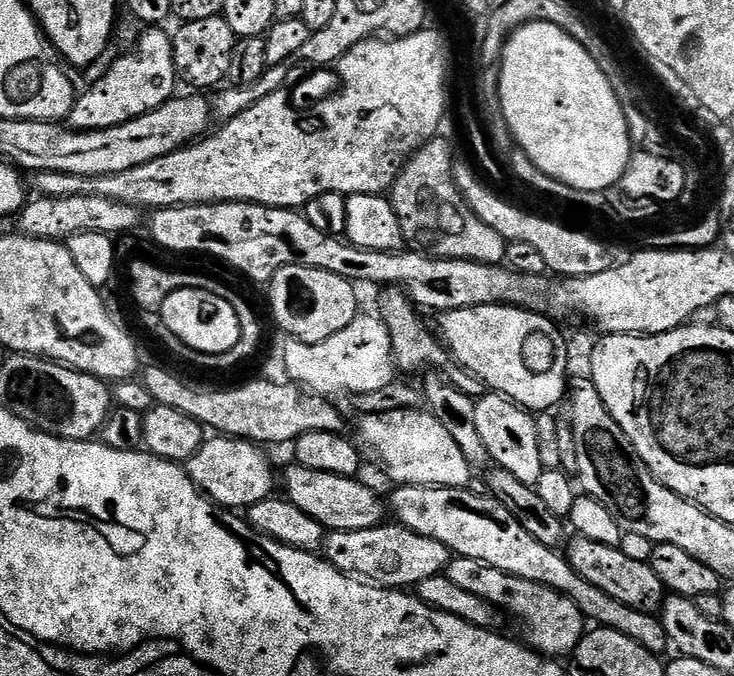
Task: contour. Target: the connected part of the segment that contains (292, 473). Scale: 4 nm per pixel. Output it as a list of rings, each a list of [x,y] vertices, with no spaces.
[[[292,466],[284,476],[284,488],[288,491],[285,493],[292,505],[318,521],[325,530],[366,530],[381,523],[380,504],[376,501],[376,492],[372,488],[367,488],[360,478]]]

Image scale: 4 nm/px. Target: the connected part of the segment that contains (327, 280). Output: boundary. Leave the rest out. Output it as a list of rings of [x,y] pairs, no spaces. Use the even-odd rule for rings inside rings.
[[[291,264],[273,274],[267,285],[268,304],[276,324],[285,337],[301,340],[307,344],[326,342],[338,330],[346,330],[358,314],[356,308],[356,288],[353,281],[326,270],[307,268],[301,264]]]

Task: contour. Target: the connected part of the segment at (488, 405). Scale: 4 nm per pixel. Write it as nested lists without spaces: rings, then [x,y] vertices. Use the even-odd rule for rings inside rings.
[[[487,394],[476,400],[476,413],[474,414],[474,431],[484,443],[484,449],[489,457],[497,460],[499,467],[520,482],[535,486],[538,478],[546,471],[540,457],[540,440],[536,432],[536,421],[519,404],[506,396]]]

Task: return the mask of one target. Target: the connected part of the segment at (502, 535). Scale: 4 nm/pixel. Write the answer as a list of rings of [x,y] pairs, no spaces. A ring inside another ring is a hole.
[[[400,486],[392,496],[392,512],[404,527],[423,536],[438,538],[457,557],[478,560],[481,565],[509,572],[511,576],[521,576],[539,584],[547,584],[569,596],[579,606],[589,621],[597,625],[613,628],[638,642],[646,651],[664,654],[670,648],[664,625],[655,615],[639,612],[598,590],[586,582],[568,563],[563,555],[556,553],[555,547],[538,542],[520,525],[520,520],[505,504],[491,495],[479,496],[473,490],[462,488],[414,488]]]

